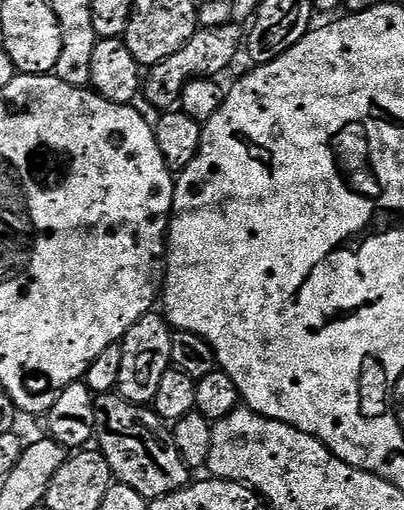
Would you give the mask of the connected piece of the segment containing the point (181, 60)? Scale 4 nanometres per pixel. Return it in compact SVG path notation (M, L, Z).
M230 22L222 28L201 28L193 35L191 42L183 46L183 50L171 54L171 58L163 62L152 65L143 80L143 100L145 96L151 107L158 108L158 113L166 113L180 105L183 90L192 80L220 77L220 72L231 67L233 59L237 56L235 24Z

